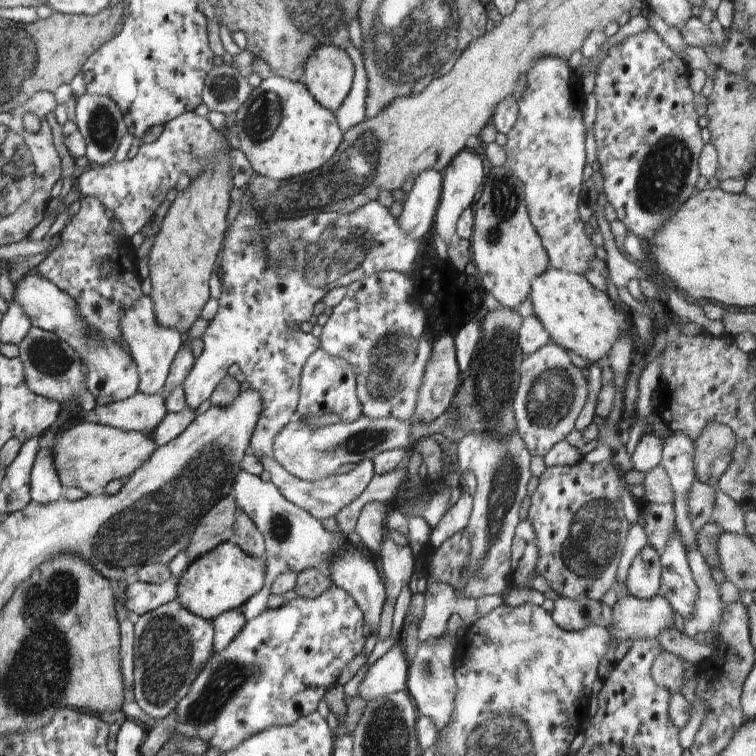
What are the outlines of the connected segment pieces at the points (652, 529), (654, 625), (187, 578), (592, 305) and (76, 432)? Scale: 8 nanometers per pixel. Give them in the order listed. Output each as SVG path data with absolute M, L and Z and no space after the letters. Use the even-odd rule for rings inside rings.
M649 503L642 513L649 546L652 546L661 555L664 548L668 546L670 538L676 534L673 504Z
M624 595L613 607L612 624L607 625L612 639L657 639L666 628L674 628L675 612L664 596L656 595L650 600Z
M229 541L221 543L215 550L195 559L180 579L177 580L177 600L180 605L205 620L214 620L231 609L242 609L243 605L264 586L266 571L262 557L245 554Z
M549 267L541 276L536 276L531 281L529 296L534 315L540 320L551 341L589 363L595 364L607 358L610 348L622 334L633 335L631 317L622 314L602 290L591 286L585 276Z
M80 420L78 425L58 432L52 460L64 488L78 487L87 495L102 495L111 481L133 475L150 459L156 448L151 436Z

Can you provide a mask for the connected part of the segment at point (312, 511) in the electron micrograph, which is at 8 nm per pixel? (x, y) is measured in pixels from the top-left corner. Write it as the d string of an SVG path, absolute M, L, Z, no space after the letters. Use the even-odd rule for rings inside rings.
M266 458L262 461L263 470L270 474L271 482L278 488L278 491L295 506L306 510L316 520L336 516L342 508L350 502L354 502L368 487L375 473L373 472L373 460L366 459L358 462L348 474L331 475L316 482L302 481L286 472L274 458Z

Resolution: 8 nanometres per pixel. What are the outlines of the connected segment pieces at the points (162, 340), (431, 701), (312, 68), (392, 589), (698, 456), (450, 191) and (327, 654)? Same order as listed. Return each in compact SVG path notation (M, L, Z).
M143 295L133 305L133 308L122 316L120 321L121 337L138 366L139 392L146 395L154 395L162 389L168 378L172 362L183 344L181 335L174 328L160 326L154 316L151 298Z
M444 632L434 642L422 642L416 650L416 656L409 664L407 693L414 700L419 716L428 716L434 720L436 730L440 731L450 724L456 697L456 684L454 677L454 652L458 638L455 634Z
M323 45L307 57L302 82L318 104L335 114L352 88L355 72L345 50Z
M385 537L381 546L380 564L386 576L386 600L379 623L378 641L384 641L391 635L394 608L403 586L408 584L417 570L416 559L409 546L398 546L394 540Z
M708 424L695 442L694 469L696 480L716 486L732 463L736 445L734 432L725 425Z
M464 149L458 152L457 156L454 156L454 160L446 168L443 178L440 204L438 204L438 210L436 210L436 216L434 216L433 227L436 235L446 244L450 244L456 235L458 220L462 217L464 210L474 206L474 195L478 187L484 182L484 162L482 162L478 154L473 154L472 152L468 152L467 149Z
M335 585L322 592L316 599L298 597L294 598L291 602L280 601L274 607L264 610L256 618L246 622L242 631L227 648L224 648L222 652L214 653L212 658L206 662L202 671L196 676L196 680L190 686L190 692L181 702L178 702L178 706L173 711L178 714L176 716L176 724L179 725L177 735L183 734L189 739L199 738L204 740L208 744L209 750L218 750L217 754L222 755L224 752L235 750L244 740L251 738L254 734L258 734L258 732L262 732L262 730L266 730L266 728L271 728L272 726L290 726L290 724L295 724L299 719L302 719L302 716L317 712L318 704L324 699L328 688L332 688L334 684L338 683L338 678L340 678L342 670L346 668L346 664L349 664L350 660L354 659L354 656L358 656L360 652L363 652L363 647L368 639L364 637L364 624L364 614L358 608L354 598L348 592Z

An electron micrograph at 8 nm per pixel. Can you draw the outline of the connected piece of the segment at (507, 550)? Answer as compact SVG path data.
M518 432L498 438L493 434L478 436L466 433L457 441L458 466L461 472L472 471L478 486L472 504L472 514L465 532L470 540L470 556L466 558L466 568L474 570L474 576L463 588L456 589L456 596L463 598L480 598L486 595L504 594L511 582L511 546L515 530L520 524L519 510L528 493L532 470L532 454L526 448Z

